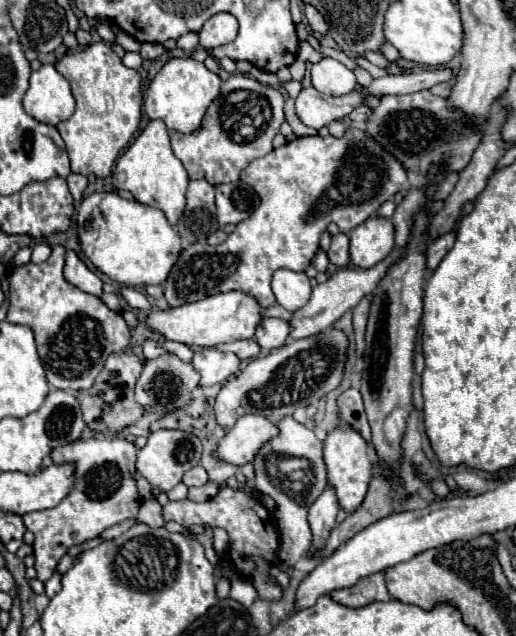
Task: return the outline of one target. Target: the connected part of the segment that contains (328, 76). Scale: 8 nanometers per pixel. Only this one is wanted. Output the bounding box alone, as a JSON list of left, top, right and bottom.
[311,56,357,96]

